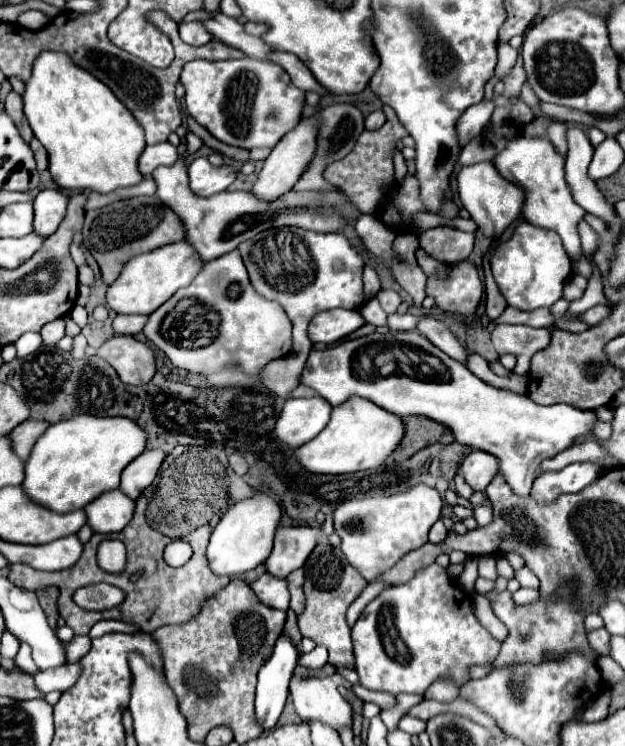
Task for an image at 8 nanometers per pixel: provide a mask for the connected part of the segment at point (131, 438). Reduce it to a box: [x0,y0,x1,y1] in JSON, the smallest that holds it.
[23,415,145,513]

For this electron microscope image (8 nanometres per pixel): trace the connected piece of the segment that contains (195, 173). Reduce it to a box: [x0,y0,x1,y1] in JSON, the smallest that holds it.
[189,157,237,197]

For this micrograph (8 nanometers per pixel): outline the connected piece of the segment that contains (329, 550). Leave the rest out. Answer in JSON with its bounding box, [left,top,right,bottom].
[299,543,367,667]

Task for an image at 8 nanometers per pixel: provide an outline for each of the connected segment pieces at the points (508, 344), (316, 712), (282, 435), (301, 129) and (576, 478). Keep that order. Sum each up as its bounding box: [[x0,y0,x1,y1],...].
[[491,325,551,375],[289,675,351,729],[273,397,333,449],[251,115,317,201],[533,463,601,503]]

